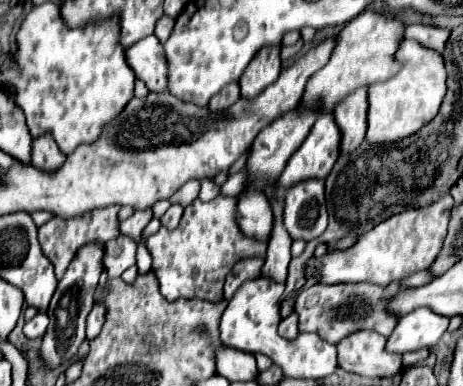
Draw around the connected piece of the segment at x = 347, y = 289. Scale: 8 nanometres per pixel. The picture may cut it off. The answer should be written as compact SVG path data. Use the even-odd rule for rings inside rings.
M391 282L387 286L377 284L315 284L311 288L305 288L297 296L297 314L299 314L299 328L301 332L315 332L321 338L329 342L339 342L347 334L355 330L377 330L383 336L391 336L393 328L397 326L397 320L387 310L387 300L391 300L399 292L399 284Z

